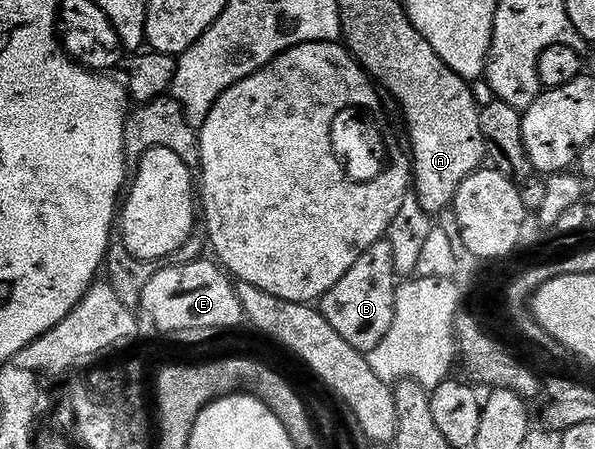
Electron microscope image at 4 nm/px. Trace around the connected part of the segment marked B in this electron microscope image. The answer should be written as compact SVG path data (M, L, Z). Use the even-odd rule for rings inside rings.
M385 243L376 244L365 264L354 266L329 293L318 299L317 309L358 350L370 352L374 346L382 347L386 333L393 327L395 312L391 307L391 266L387 266Z

